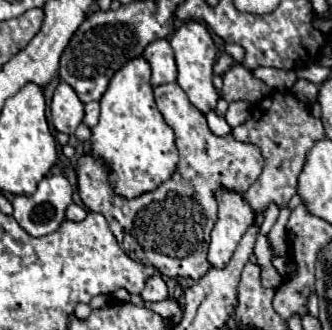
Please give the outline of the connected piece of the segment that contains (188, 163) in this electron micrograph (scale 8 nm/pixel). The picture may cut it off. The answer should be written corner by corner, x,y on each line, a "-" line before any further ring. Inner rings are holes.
178,83
154,87
154,99
158,111
176,133
176,147
180,151
178,171
158,189
136,199
122,199
114,195
104,163
86,155
78,161
78,191
90,211
106,217
114,237
132,259
152,265
166,277
190,277
198,281
210,269
206,247
210,245
210,231
218,219
214,193
220,187
244,193
262,173
264,159
252,143
242,143
234,135
214,135
208,129
204,113
188,101
-
198,203
202,207
202,219
198,219

